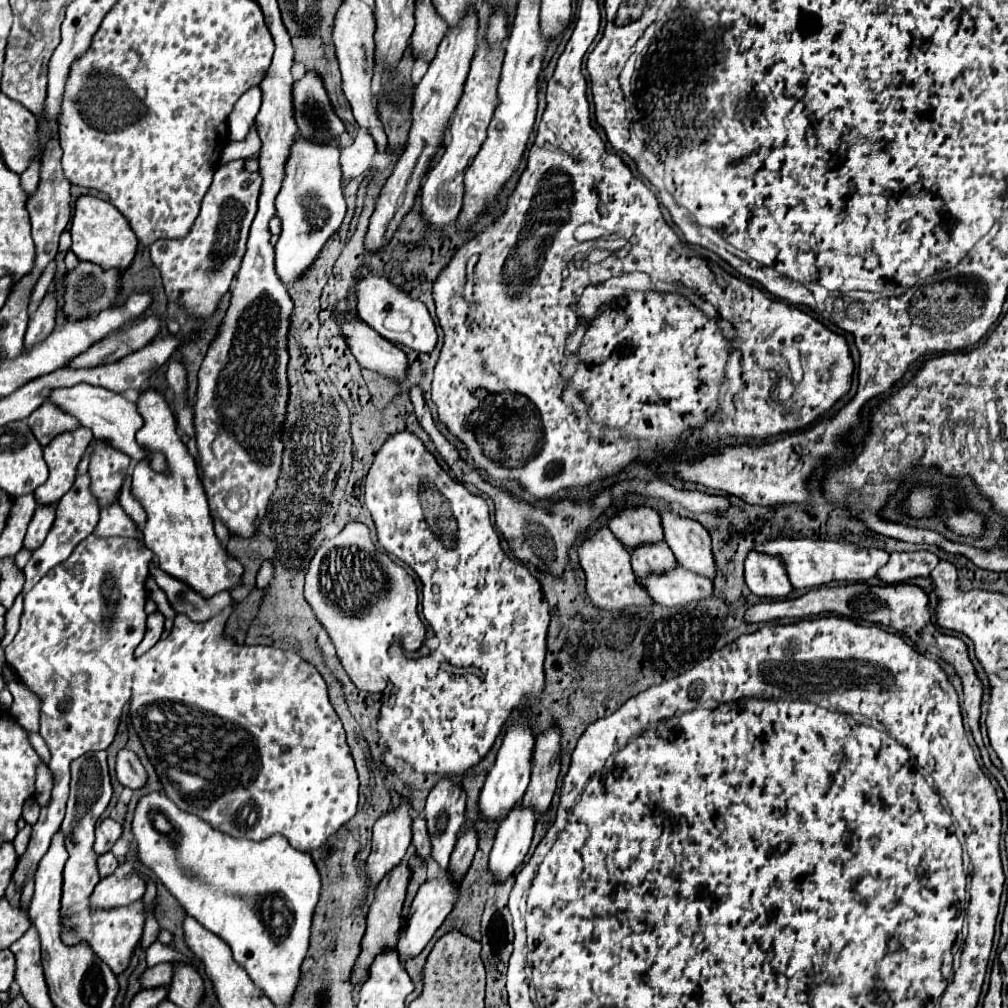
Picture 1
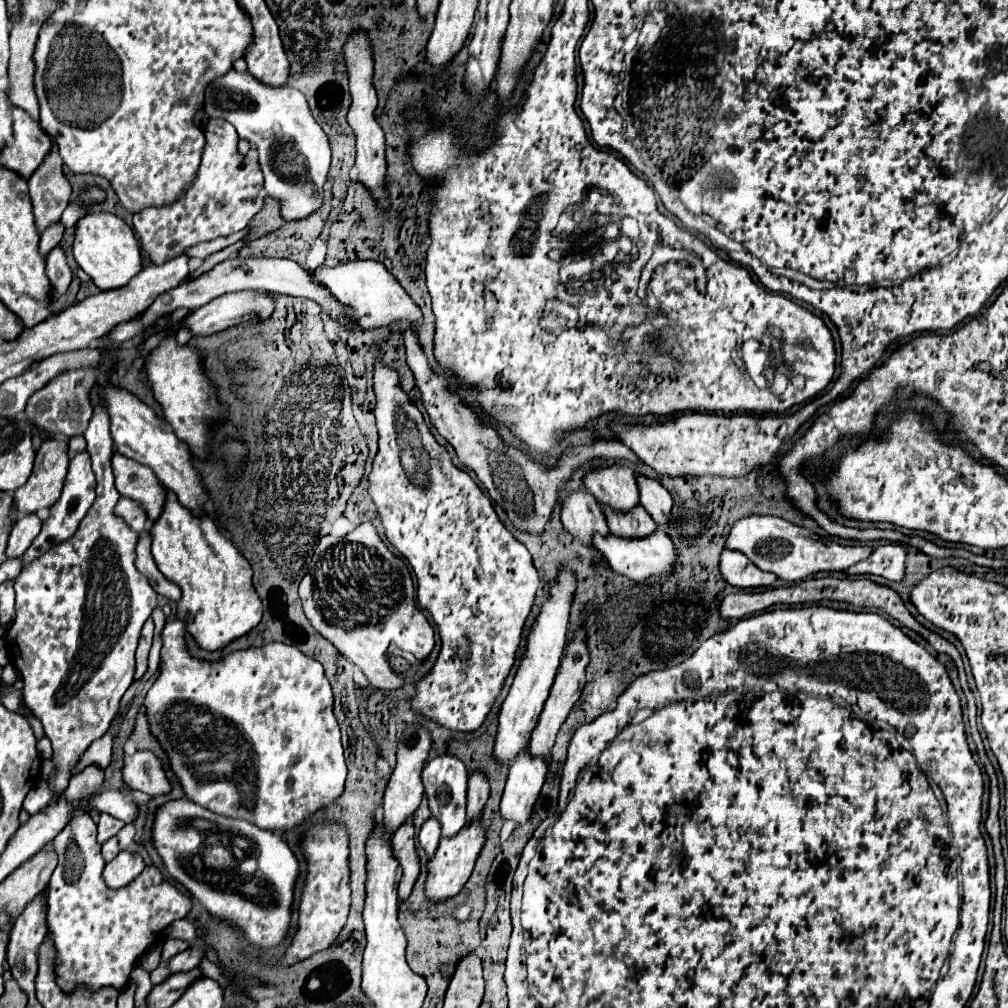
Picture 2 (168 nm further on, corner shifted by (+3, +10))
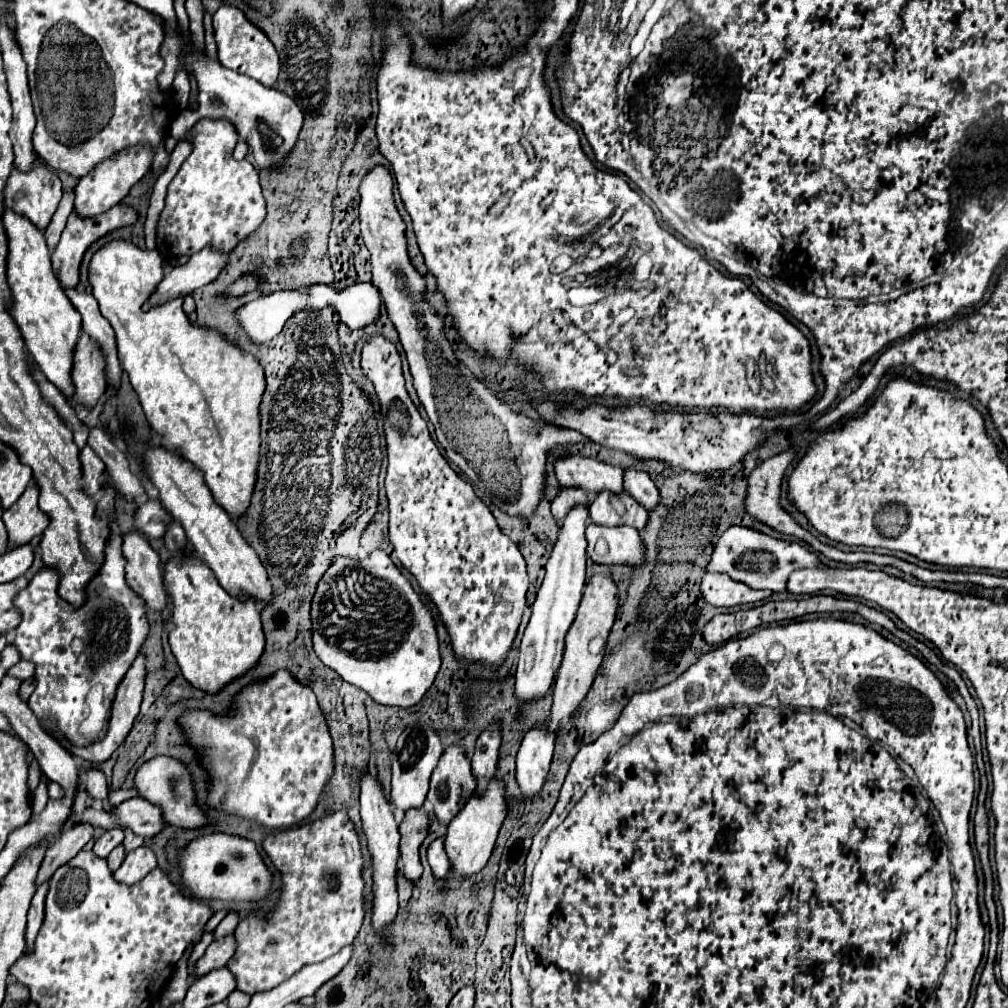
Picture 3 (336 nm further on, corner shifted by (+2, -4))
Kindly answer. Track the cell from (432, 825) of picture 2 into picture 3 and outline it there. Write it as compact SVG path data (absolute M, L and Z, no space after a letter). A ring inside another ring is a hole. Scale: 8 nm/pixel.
M436 838L428 846L428 864L430 864L436 878L446 878L448 876L450 862L448 862L448 856L444 852L444 838Z

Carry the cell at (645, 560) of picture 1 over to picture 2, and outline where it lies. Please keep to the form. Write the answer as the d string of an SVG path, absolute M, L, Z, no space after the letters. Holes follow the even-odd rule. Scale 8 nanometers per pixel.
M637 504L633 510L627 512L603 506L603 512L609 530L621 538L643 538L657 528L657 524L651 520L651 516L645 512L641 504Z

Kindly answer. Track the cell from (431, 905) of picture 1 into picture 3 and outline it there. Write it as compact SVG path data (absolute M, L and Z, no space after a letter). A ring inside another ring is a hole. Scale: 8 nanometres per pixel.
M492 778L488 788L476 796L470 798L468 806L460 810L460 814L450 822L448 826L448 836L444 840L446 854L450 858L450 872L458 872L460 876L472 876L478 874L494 848L498 830L506 818L506 800L504 800L504 782L498 778Z

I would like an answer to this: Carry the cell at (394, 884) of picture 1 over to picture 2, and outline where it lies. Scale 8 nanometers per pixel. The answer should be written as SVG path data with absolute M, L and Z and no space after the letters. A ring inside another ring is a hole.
M413 820L399 826L393 834L393 854L403 868L403 878L399 882L399 900L405 900L411 894L411 888L419 876L419 856L415 850L415 830Z

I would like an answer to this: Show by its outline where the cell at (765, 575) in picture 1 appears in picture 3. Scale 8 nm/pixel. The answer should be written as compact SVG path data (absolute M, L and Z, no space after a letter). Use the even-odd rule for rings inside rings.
M706 574L702 578L704 598L712 606L740 606L766 600L772 590L754 590L744 582L728 578L728 574Z

